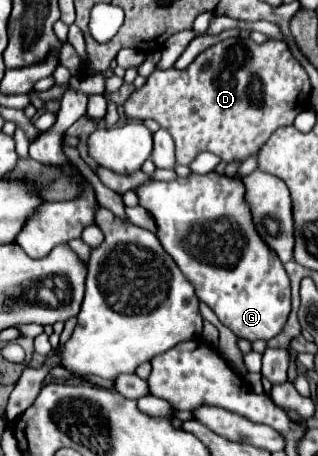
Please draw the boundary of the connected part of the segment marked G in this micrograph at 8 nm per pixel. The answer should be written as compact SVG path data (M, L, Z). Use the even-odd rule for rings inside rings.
M210 172L210 174L192 174L190 178L176 178L172 182L150 182L138 190L138 204L152 214L152 218L156 222L156 236L158 236L160 244L174 258L174 262L180 266L180 270L186 274L186 278L196 286L196 294L198 294L200 302L208 304L224 326L228 326L238 338L246 338L250 342L260 340L260 338L270 340L282 330L282 326L286 324L288 312L290 312L290 280L284 270L284 264L272 254L272 250L268 250L268 246L264 246L264 242L260 242L260 238L252 226L252 216L248 214L248 208L244 206L244 184L240 180L226 178L218 172Z

